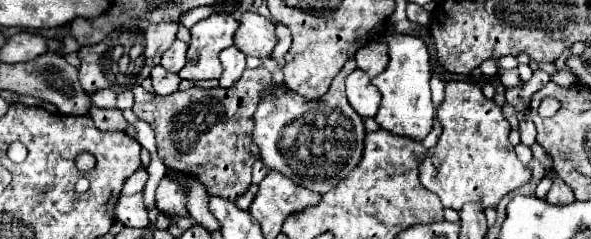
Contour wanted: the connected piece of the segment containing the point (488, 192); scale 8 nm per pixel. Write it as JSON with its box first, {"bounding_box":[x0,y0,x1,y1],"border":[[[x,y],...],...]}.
{"bounding_box":[420,80,530,210],"border":[[[448,80],[444,88],[444,100],[438,106],[438,120],[442,124],[442,150],[428,150],[426,158],[420,160],[420,182],[424,188],[434,192],[442,200],[444,208],[460,210],[466,202],[476,202],[480,198],[484,208],[496,206],[502,196],[530,180],[530,168],[518,160],[514,146],[508,142],[510,124],[506,122],[502,110],[494,104],[494,100],[488,100],[482,94],[482,88],[478,84],[464,80]]]}

